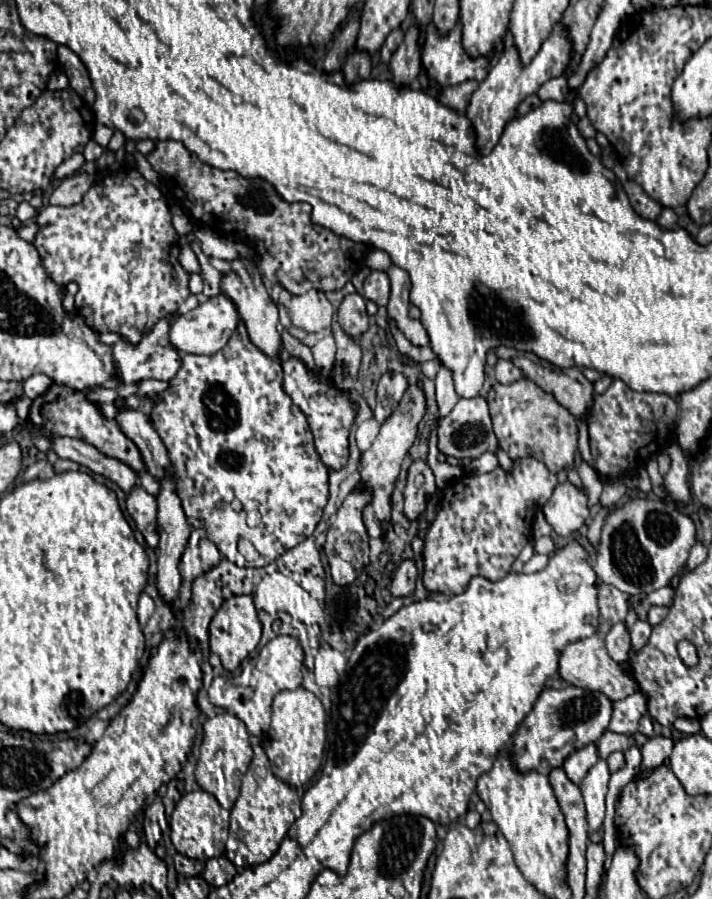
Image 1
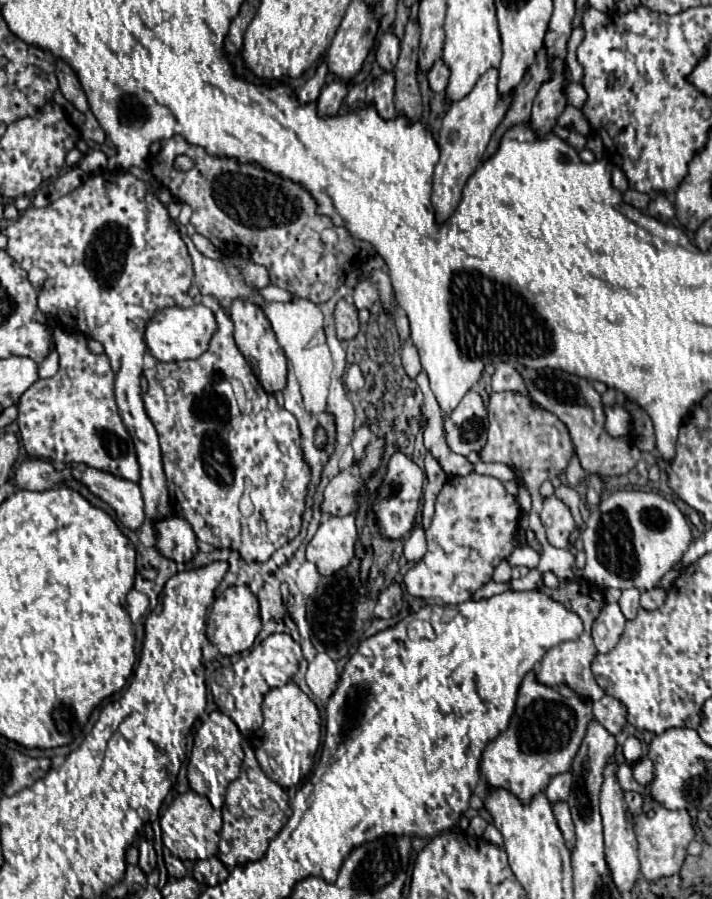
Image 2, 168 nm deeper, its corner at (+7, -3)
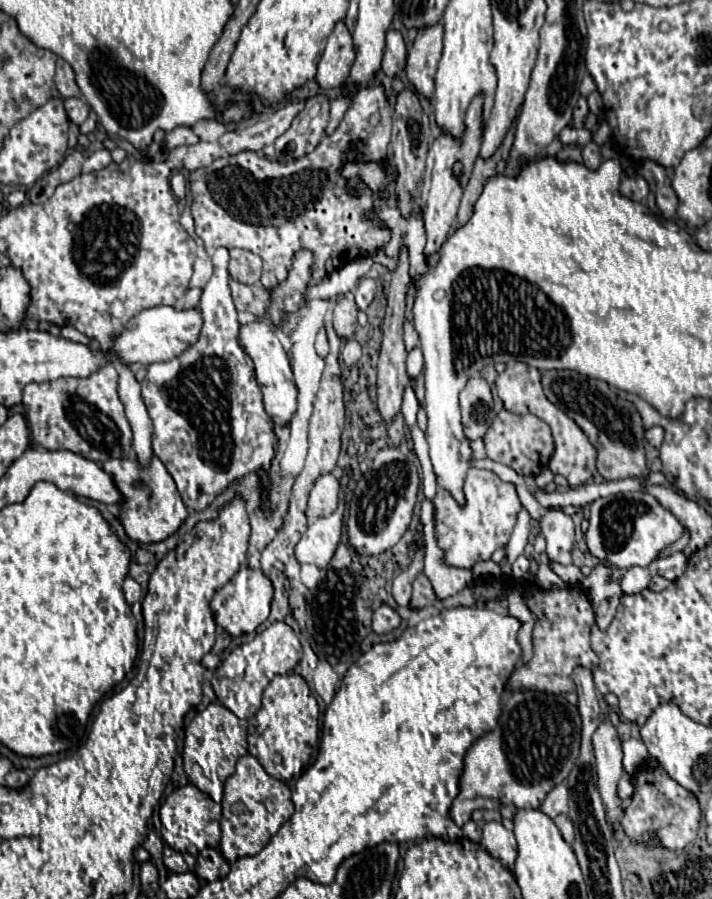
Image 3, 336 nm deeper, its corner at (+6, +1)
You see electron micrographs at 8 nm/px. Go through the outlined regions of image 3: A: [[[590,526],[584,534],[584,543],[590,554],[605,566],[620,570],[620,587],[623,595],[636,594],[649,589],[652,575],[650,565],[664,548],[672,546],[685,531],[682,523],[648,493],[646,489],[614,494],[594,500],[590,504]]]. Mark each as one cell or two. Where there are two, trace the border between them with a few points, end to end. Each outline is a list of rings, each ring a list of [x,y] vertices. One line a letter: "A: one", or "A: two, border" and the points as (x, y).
A: two, border (649, 567), (646, 566), (644, 568), (639, 565), (633, 565), (621, 572)

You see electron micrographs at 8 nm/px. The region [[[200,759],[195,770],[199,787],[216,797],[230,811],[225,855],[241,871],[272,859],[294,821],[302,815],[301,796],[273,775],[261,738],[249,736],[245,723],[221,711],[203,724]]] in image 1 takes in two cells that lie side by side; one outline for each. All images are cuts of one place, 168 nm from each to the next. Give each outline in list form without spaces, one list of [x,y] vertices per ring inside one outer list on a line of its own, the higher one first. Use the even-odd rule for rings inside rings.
[[[225,711],[207,718],[202,728],[200,759],[195,767],[196,783],[203,791],[214,795],[222,808],[231,811],[240,795],[242,779],[252,761],[251,736],[249,736],[245,723],[241,719]]]
[[[251,736],[250,743],[252,761],[242,779],[240,795],[230,811],[229,837],[225,844],[225,855],[238,871],[272,859],[290,826],[302,815],[301,796],[297,788],[273,775],[261,738]]]

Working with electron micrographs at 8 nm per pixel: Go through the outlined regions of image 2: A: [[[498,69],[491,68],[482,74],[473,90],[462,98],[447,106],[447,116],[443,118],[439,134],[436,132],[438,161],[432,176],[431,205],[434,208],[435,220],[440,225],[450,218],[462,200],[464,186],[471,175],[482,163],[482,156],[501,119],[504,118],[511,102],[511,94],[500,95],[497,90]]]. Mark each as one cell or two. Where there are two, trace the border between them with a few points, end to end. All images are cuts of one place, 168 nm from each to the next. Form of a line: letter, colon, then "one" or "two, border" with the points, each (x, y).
A: one

